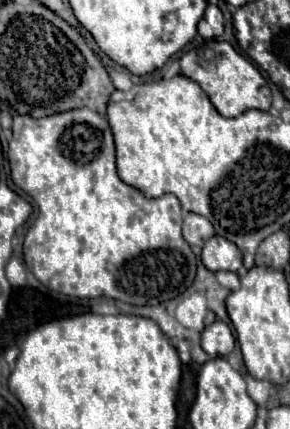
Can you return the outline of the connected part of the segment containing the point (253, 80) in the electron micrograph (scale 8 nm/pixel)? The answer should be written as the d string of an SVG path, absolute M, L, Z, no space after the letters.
M208 40L204 46L186 52L180 58L180 76L186 76L200 84L204 94L210 98L210 102L222 116L240 116L242 112L252 108L268 110L272 104L268 82L248 58L244 58L232 48L230 42Z

